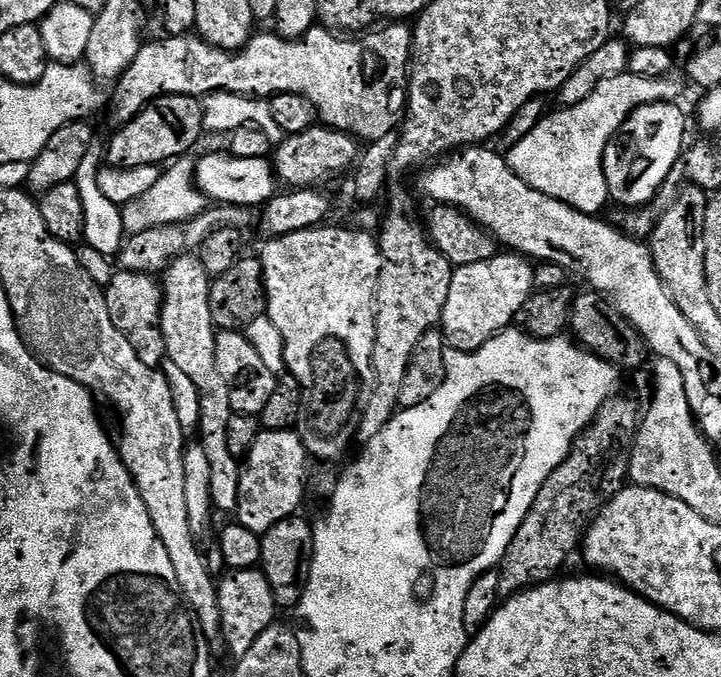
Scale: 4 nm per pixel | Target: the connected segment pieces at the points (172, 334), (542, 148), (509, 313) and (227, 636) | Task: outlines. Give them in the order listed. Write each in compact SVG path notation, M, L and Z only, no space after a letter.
M187 254L177 257L164 269L162 273L162 338L166 338L167 363L178 366L194 386L198 386L200 395L200 422L198 425L198 442L202 450L206 450L206 458L210 458L210 498L212 507L217 513L235 513L238 506L238 482L240 481L241 461L230 454L230 446L226 442L226 426L234 415L230 406L230 386L226 386L226 378L222 378L218 370L218 358L216 357L217 326L212 321L210 314L210 290L212 280L206 274L206 266L202 266L199 255Z
M627 71L614 78L598 82L588 98L582 98L569 108L561 107L560 112L549 111L507 153L510 167L534 190L555 200L566 202L580 212L603 213L604 203L609 203L608 183L604 173L604 151L628 116L643 104L663 104L677 99L680 92L672 78L656 79L640 77Z
M497 254L486 262L455 269L450 278L450 295L439 322L445 345L463 352L478 350L490 342L490 338L513 327L522 302L526 302L533 291L533 265L519 254Z
M259 567L246 570L228 570L219 577L216 585L218 594L218 610L220 611L220 634L222 644L228 647L232 658L239 658L254 646L256 639L262 634L262 630L277 623L278 609L274 590L270 590L270 582L266 574Z

